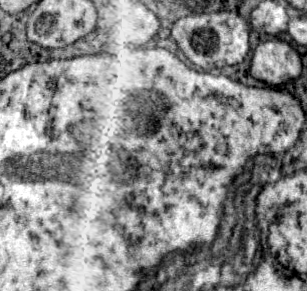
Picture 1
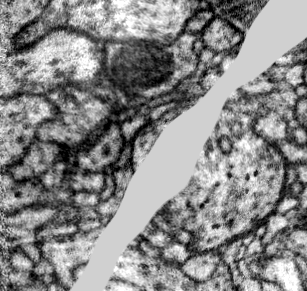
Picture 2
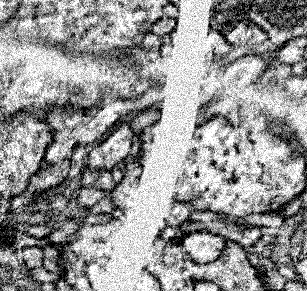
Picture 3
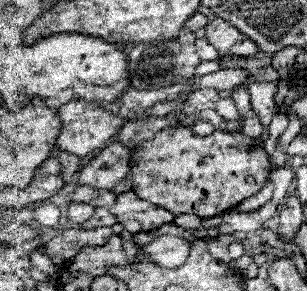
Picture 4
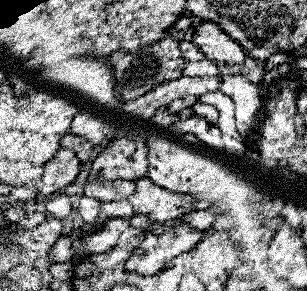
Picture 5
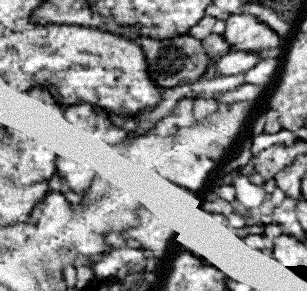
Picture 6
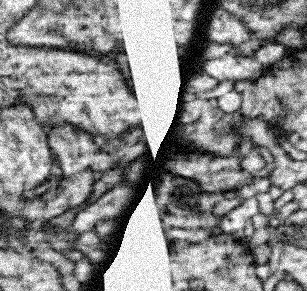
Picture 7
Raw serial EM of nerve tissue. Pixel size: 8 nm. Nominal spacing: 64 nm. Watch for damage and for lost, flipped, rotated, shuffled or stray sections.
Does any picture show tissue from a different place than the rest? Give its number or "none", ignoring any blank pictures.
1

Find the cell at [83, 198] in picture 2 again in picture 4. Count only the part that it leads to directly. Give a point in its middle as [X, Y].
[78, 213]

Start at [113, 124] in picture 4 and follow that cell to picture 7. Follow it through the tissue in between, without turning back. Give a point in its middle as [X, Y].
[81, 159]

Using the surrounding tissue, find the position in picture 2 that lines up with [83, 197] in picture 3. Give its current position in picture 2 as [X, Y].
[69, 201]

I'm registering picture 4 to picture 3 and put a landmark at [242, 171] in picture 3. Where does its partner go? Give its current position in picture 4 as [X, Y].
[208, 174]

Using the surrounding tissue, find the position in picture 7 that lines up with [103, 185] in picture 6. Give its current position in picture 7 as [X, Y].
[123, 166]

